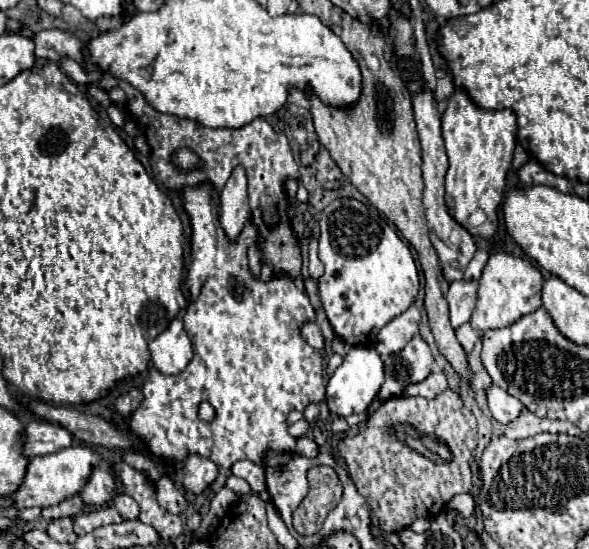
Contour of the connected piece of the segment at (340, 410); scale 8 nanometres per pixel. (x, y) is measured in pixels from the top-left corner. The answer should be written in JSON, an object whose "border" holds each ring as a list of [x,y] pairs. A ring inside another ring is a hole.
{"border":[[[352,346],[350,352],[344,356],[344,362],[336,368],[336,372],[328,380],[326,404],[332,414],[342,418],[350,414],[360,414],[372,404],[382,382],[384,382],[384,364],[378,352],[372,346]]]}

